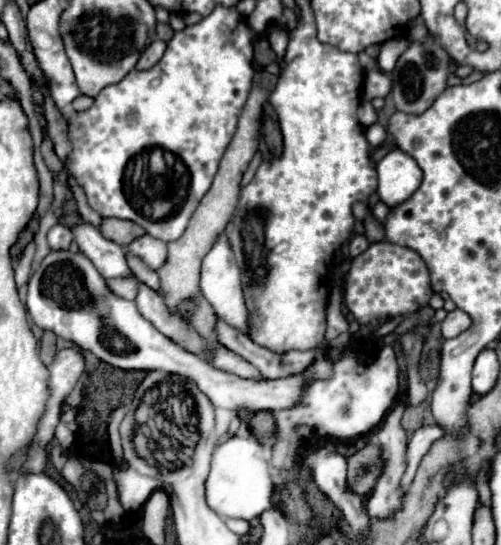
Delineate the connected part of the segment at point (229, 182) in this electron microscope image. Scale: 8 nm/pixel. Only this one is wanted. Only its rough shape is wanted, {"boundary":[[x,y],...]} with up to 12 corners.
{"boundary":[[258,70],[238,130],[186,232],[158,270],[170,310],[196,298],[190,324],[214,338],[200,262],[224,232],[258,150],[276,76]]}

